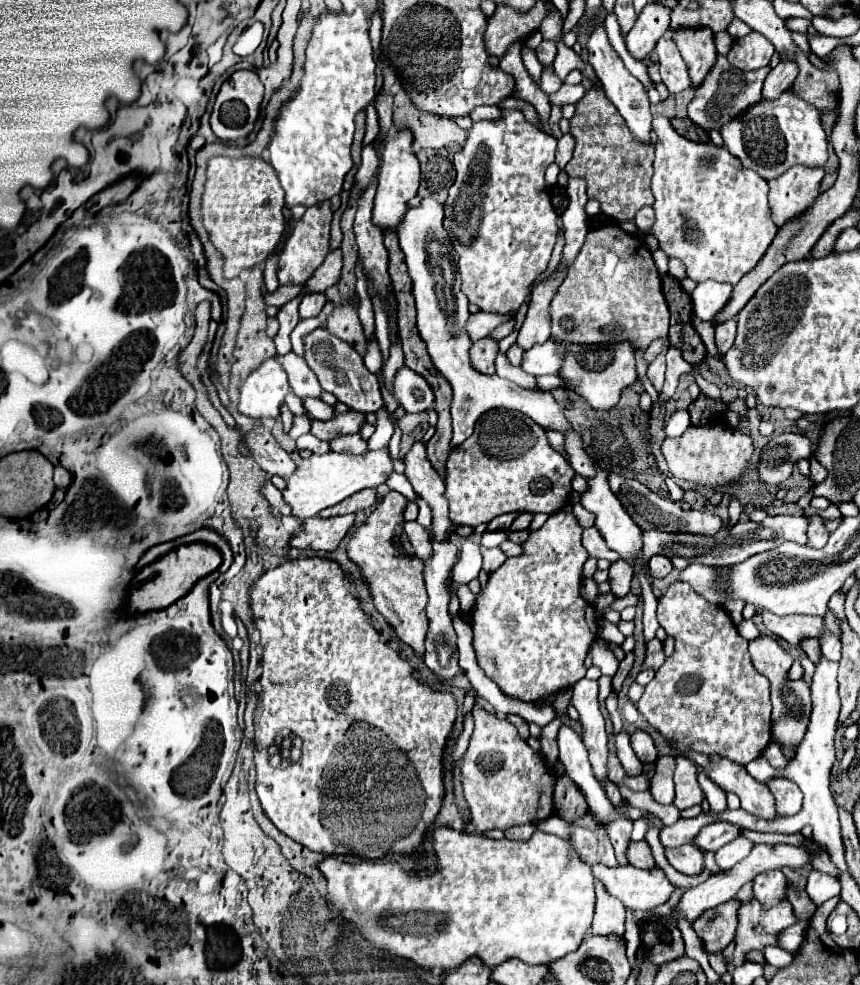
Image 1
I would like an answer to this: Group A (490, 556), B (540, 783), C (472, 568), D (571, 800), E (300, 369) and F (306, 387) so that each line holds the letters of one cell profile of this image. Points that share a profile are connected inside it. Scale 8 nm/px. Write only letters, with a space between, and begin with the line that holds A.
A
B
C
D
E F

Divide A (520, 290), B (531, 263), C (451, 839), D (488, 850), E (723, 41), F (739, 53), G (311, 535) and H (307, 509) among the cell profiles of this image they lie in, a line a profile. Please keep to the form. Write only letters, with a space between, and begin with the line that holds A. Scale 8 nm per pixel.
A B
C D
E
F
G
H

